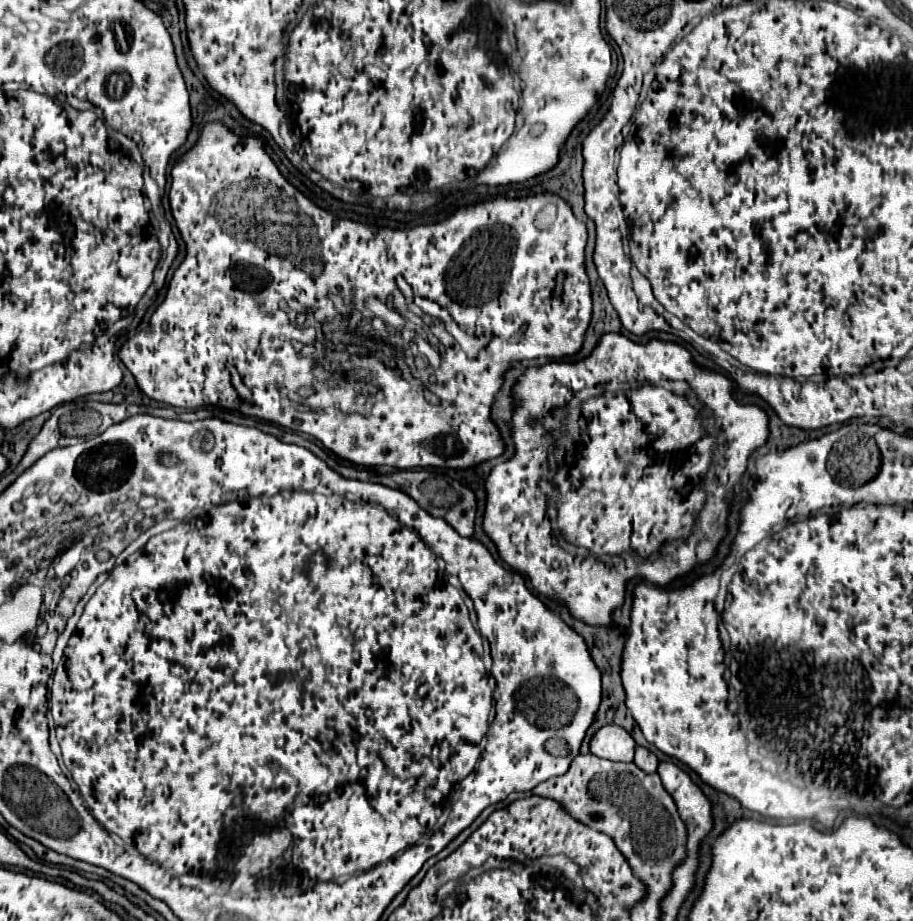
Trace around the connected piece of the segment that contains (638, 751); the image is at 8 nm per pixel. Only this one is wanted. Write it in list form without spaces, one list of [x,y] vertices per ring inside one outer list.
[[[635,747],[635,759],[633,759],[633,763],[639,767],[639,769],[643,769],[645,773],[655,773],[657,771],[657,765],[659,765],[659,761],[657,761],[657,757],[649,751],[649,749],[645,749],[645,747]]]

